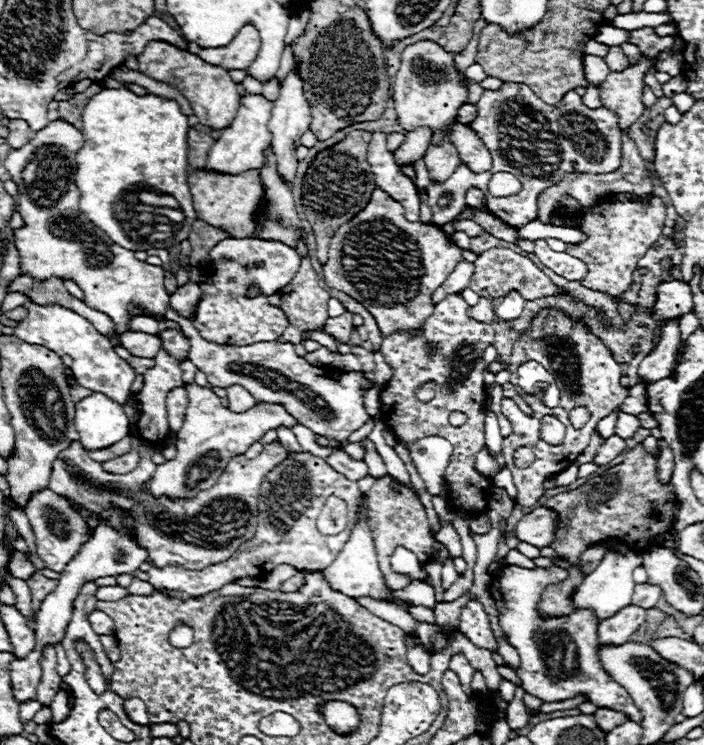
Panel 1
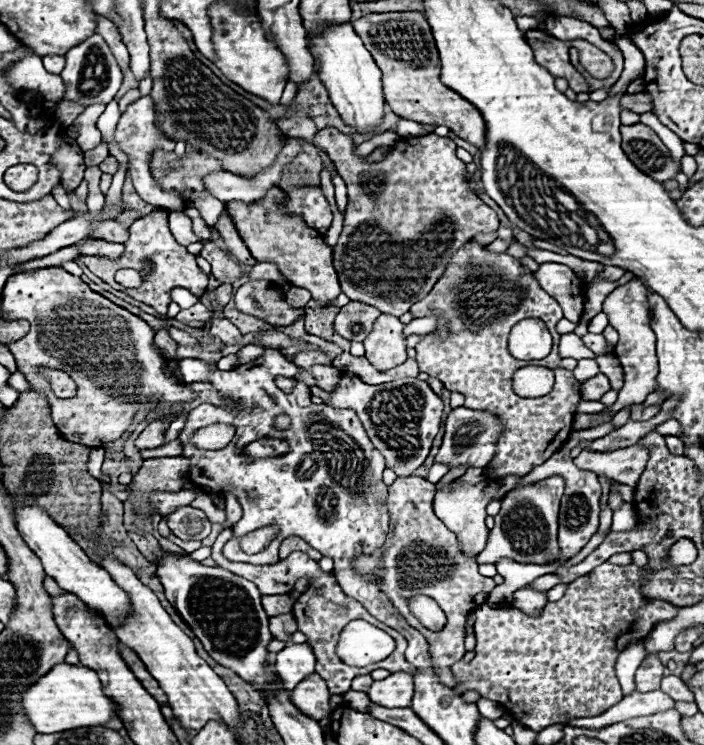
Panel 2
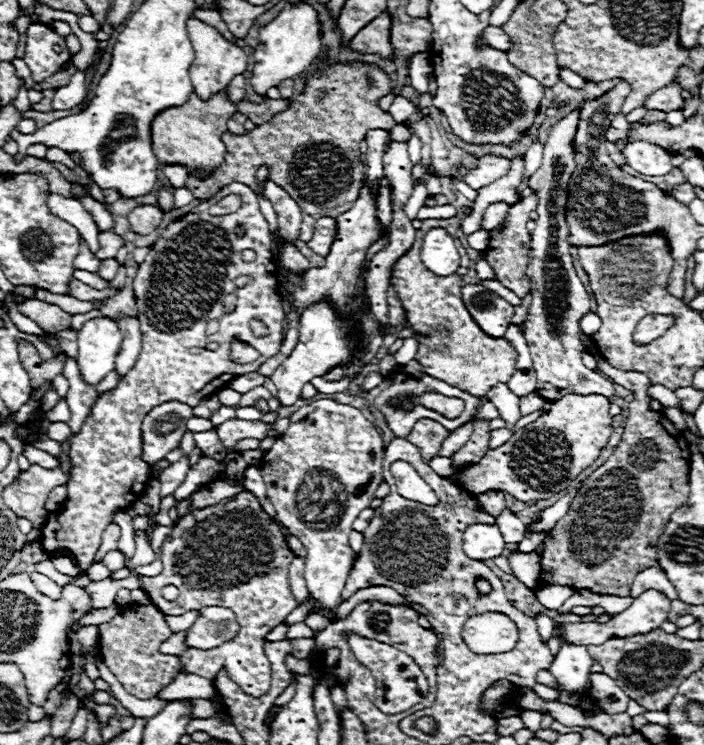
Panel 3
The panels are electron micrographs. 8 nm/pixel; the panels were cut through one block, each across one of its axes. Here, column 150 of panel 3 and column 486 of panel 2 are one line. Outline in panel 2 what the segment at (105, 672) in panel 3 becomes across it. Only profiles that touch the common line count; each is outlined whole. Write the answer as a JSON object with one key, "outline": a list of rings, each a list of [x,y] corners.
{"outline":[[[480,698],[476,704],[478,704],[480,714],[486,716],[486,718],[496,720],[496,718],[502,718],[502,714],[504,714],[504,706],[498,704],[498,702],[492,702],[492,700],[488,700],[488,698]]]}

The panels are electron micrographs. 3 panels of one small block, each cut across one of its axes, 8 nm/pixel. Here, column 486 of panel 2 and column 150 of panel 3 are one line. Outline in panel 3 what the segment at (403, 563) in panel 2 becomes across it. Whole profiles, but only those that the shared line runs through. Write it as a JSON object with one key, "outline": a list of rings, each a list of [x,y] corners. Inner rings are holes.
{"outline":[[[248,490],[240,492],[240,496],[234,496],[232,500],[224,500],[204,510],[194,510],[180,518],[178,526],[170,532],[162,546],[162,574],[154,578],[140,576],[142,590],[158,606],[158,610],[168,616],[180,616],[204,606],[222,606],[230,608],[240,624],[238,636],[228,644],[212,650],[187,648],[180,656],[186,672],[214,680],[216,672],[224,666],[228,676],[250,696],[258,698],[270,690],[272,676],[268,658],[262,650],[264,636],[286,620],[286,616],[296,608],[296,600],[302,602],[308,596],[304,560],[292,558],[294,554],[278,526],[270,522],[270,516],[262,510],[258,498]],[[168,584],[180,590],[174,602],[168,602],[162,596],[162,588]]]}

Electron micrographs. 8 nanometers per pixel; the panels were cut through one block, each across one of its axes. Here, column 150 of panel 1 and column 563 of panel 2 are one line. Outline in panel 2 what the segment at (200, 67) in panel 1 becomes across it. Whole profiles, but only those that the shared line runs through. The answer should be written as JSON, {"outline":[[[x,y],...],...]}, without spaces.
{"outline":[[[528,30],[526,40],[534,50],[534,60],[546,68],[554,78],[566,78],[570,88],[578,92],[592,92],[588,82],[582,78],[582,74],[570,64],[568,58],[568,42],[556,40],[546,30]]]}

